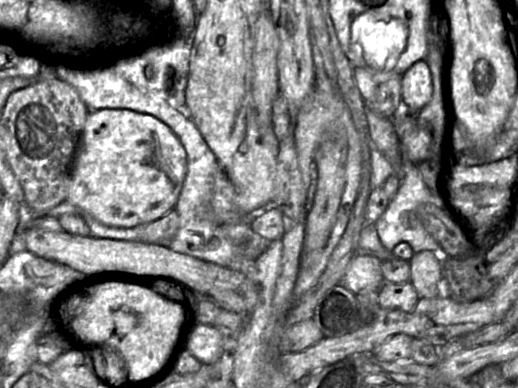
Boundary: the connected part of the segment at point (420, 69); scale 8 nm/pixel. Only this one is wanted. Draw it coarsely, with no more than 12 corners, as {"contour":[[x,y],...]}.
{"contour":[[419,60],[401,75],[402,105],[418,113],[431,100],[430,68]]}

